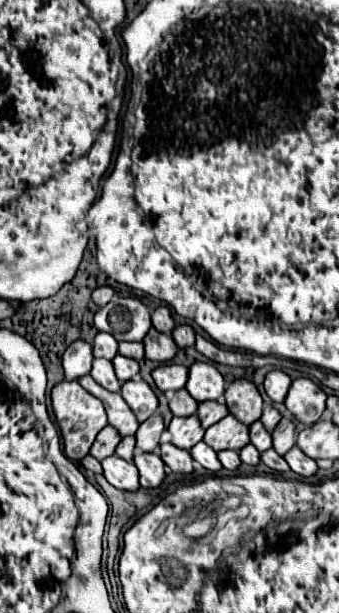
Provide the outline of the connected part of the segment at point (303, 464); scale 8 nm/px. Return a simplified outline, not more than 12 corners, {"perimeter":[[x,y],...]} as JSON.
{"perimeter":[[291,448],[283,458],[289,468],[303,478],[319,470],[317,462],[297,448]]}

